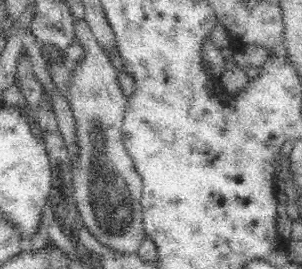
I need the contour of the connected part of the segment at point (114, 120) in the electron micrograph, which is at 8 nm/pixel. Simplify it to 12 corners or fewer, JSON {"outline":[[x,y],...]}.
{"outline":[[91,27],[69,89],[73,202],[101,244],[134,253],[144,183],[123,142],[129,98]]}

